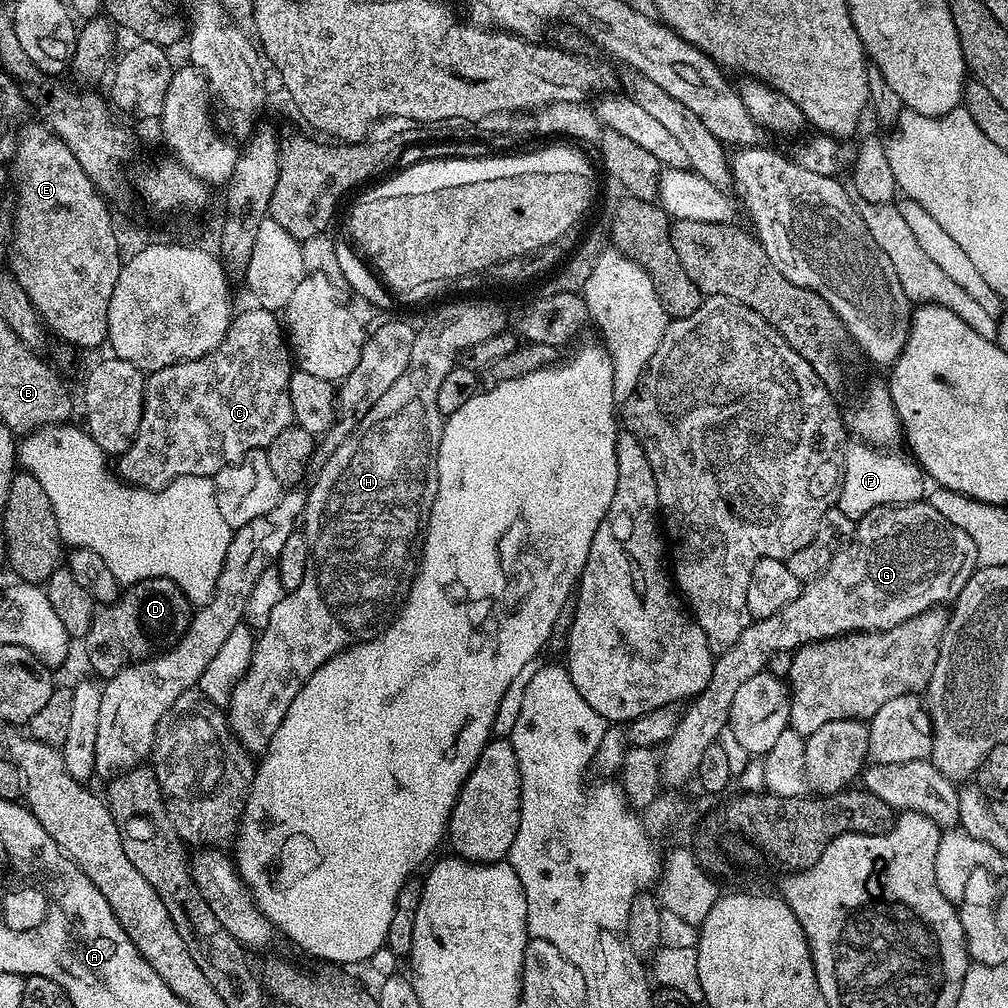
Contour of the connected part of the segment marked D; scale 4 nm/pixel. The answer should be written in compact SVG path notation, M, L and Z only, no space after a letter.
M159 576L125 587L119 599L97 611L90 630L82 637L82 644L88 651L88 664L97 672L97 677L117 676L129 664L149 655L148 640L152 644L161 640L164 646L177 644L193 615L192 601L170 578Z

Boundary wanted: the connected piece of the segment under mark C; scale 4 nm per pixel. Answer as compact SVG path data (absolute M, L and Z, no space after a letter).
M252 306L249 309L233 319L228 325L228 335L213 352L147 377L140 425L132 445L119 457L125 481L134 486L163 486L187 476L215 477L226 466L239 464L245 456L267 449L268 444L293 423L288 383L294 371L294 360L281 317L264 308Z

